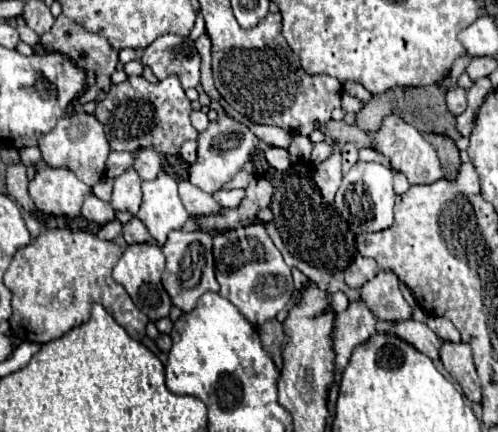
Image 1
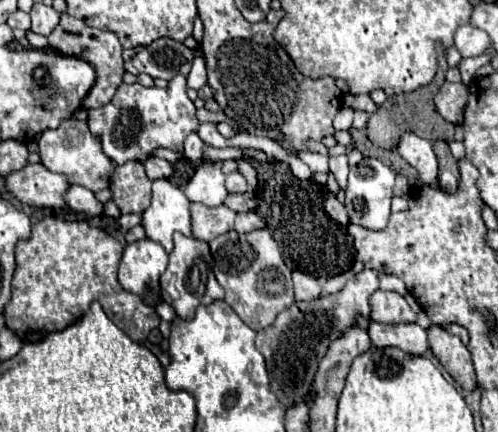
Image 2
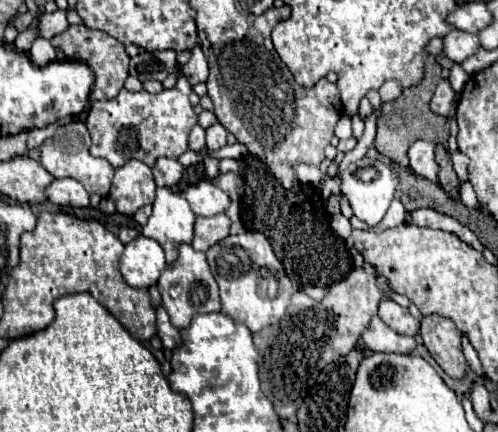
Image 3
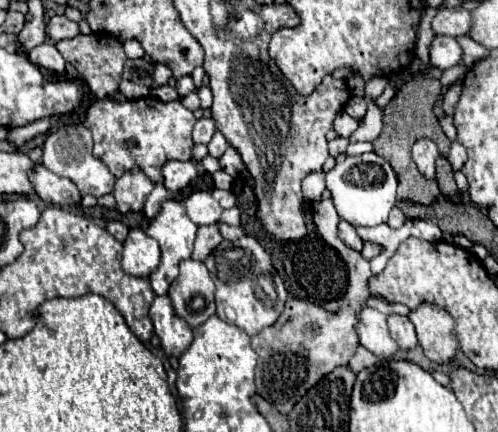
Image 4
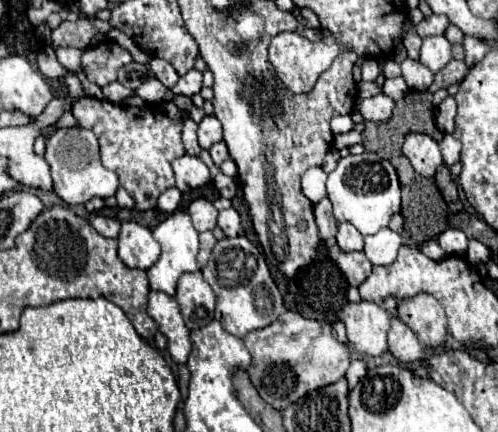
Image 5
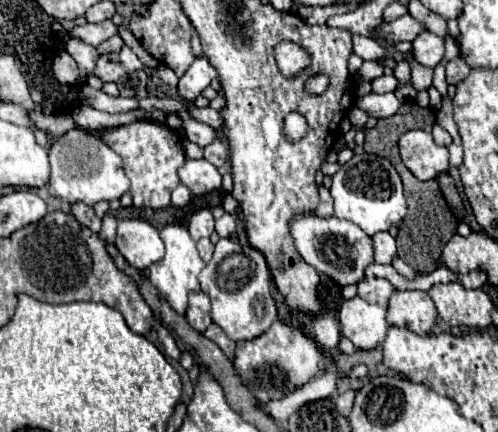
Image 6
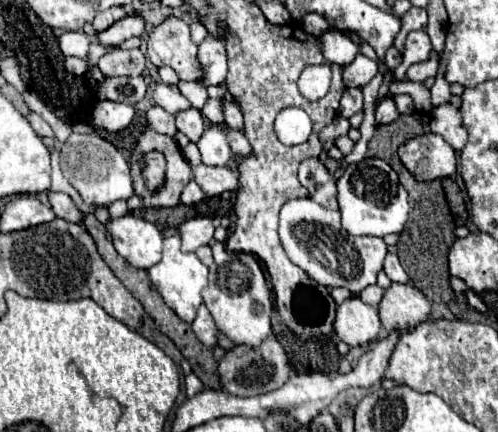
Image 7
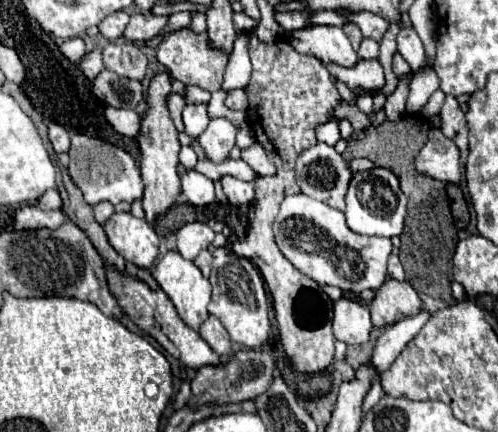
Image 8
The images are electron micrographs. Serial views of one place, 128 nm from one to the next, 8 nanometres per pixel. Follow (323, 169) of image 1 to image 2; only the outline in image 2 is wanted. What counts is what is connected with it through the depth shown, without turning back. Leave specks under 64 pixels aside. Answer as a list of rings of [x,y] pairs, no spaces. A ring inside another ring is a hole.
[[[324,188],[324,208],[326,208],[326,212],[330,214],[332,220],[336,220],[336,222],[342,224],[342,226],[348,226],[350,220],[348,220],[348,212],[346,212],[346,208],[340,204],[340,200],[338,200],[336,196],[328,194],[326,188]]]

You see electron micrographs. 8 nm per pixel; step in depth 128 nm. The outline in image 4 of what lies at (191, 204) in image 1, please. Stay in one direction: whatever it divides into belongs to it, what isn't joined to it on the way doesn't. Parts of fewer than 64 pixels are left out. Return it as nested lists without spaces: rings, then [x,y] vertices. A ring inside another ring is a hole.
[[[200,226],[198,228],[198,234],[196,234],[196,244],[194,244],[194,254],[192,254],[192,258],[194,260],[200,260],[200,262],[204,262],[208,256],[210,256],[210,252],[218,246],[222,242],[222,236],[220,236],[220,232],[218,232],[218,226]]]

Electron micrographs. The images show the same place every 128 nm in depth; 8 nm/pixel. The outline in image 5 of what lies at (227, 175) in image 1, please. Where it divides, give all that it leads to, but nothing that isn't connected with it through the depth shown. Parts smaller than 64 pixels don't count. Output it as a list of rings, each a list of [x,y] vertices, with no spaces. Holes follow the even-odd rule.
[[[198,198],[190,204],[188,208],[188,214],[192,218],[192,224],[198,232],[206,232],[206,230],[214,230],[216,226],[216,216],[218,216],[218,210],[212,206],[212,202],[204,200],[204,198]]]

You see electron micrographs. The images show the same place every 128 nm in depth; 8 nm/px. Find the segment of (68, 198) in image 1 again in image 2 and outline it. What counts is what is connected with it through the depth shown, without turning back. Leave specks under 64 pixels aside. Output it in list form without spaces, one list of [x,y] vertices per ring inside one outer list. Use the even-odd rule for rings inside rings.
[[[26,164],[22,170],[4,176],[6,190],[22,204],[36,208],[62,208],[64,192],[70,186],[64,174],[54,174],[42,164]]]

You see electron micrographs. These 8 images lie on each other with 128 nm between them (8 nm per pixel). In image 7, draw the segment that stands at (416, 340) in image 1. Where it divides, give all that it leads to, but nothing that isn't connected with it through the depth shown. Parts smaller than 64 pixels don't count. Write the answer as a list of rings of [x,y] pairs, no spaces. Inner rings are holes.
[[[358,296],[344,300],[336,310],[334,332],[348,346],[366,346],[374,342],[380,332],[378,310],[364,304]]]

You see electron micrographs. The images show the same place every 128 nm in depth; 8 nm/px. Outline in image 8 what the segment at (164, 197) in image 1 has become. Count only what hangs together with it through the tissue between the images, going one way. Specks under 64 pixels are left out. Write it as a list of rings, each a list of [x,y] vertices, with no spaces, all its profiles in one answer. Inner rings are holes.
[[[168,252],[156,266],[154,278],[158,282],[158,286],[170,296],[172,304],[176,306],[178,316],[184,320],[184,324],[188,324],[192,330],[200,330],[200,324],[204,320],[208,320],[210,312],[208,312],[208,304],[210,304],[210,282],[200,274],[200,270],[194,266],[194,262],[184,260],[178,252]]]

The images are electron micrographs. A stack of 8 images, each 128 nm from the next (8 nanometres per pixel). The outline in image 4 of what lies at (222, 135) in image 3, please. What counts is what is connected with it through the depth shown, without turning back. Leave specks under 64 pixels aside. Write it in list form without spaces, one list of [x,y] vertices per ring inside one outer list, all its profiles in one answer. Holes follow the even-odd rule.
[[[216,132],[214,134],[214,138],[210,140],[210,144],[208,144],[208,150],[210,150],[210,156],[214,156],[214,158],[220,158],[222,154],[224,154],[224,150],[228,148],[228,142],[226,138],[220,134],[220,132]]]

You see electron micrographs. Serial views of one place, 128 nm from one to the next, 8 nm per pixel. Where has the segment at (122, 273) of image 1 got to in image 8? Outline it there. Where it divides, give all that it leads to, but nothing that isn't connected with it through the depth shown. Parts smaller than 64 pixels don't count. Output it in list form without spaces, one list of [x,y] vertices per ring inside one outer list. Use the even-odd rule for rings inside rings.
[[[114,212],[104,224],[104,232],[112,248],[138,268],[150,268],[158,256],[158,236],[154,228],[132,212]]]

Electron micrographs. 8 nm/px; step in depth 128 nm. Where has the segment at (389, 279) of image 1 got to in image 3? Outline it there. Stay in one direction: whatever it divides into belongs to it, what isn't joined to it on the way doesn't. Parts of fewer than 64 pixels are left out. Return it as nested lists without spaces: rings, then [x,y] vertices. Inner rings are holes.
[[[382,300],[382,302],[380,302],[378,316],[380,316],[394,332],[400,332],[402,336],[416,336],[420,322],[418,322],[416,318],[412,318],[412,314],[406,312],[406,310],[408,310],[408,308],[398,306],[396,302]]]

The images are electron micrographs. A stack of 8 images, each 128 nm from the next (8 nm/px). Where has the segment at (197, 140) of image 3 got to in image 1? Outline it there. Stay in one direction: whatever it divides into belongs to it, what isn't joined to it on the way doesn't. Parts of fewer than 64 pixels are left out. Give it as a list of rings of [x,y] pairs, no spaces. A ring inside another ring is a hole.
[[[188,140],[182,144],[182,152],[180,156],[188,162],[188,164],[194,164],[196,162],[196,140]]]

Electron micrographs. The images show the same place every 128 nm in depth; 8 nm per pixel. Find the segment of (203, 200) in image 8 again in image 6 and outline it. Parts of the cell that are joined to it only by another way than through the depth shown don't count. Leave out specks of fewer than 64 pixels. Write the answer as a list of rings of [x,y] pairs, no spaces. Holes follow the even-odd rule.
[[[180,184],[180,186],[172,192],[172,206],[182,208],[182,206],[186,206],[186,204],[190,202],[190,198],[192,198],[190,188],[188,188],[188,186],[184,186],[184,184]]]

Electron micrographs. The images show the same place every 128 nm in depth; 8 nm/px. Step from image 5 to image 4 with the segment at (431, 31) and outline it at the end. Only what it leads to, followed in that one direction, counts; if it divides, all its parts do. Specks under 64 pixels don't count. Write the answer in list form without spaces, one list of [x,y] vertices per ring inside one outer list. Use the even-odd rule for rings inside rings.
[[[440,8],[432,20],[434,34],[460,36],[470,30],[470,12],[464,8]]]

